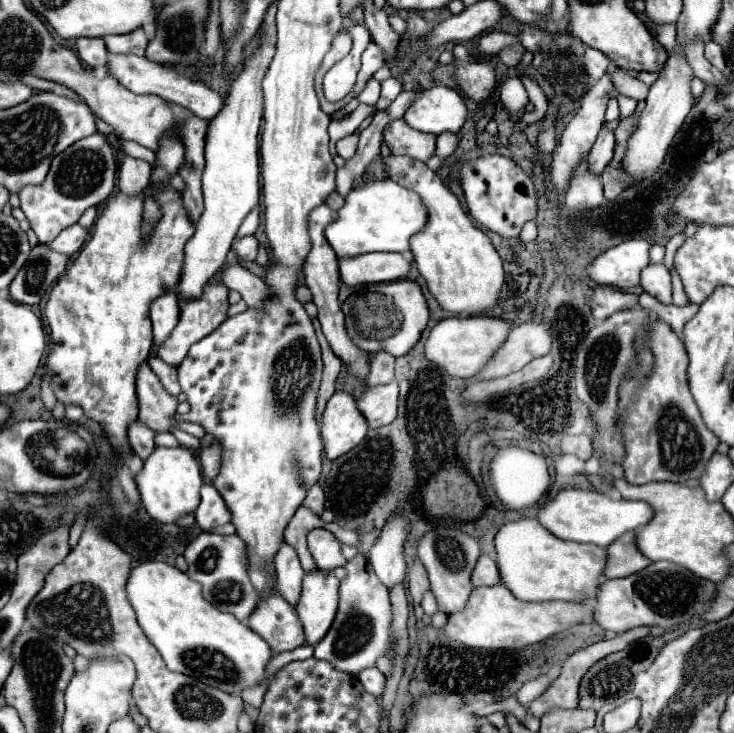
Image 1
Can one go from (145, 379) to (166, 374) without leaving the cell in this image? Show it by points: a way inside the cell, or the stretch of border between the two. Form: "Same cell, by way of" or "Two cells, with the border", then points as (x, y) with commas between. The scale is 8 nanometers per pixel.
Two cells, with the border (147, 361), (152, 371), (162, 382), (164, 389), (170, 395), (177, 397)

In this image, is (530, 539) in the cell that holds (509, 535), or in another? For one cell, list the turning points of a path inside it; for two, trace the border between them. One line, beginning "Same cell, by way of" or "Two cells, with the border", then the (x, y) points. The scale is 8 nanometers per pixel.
Same cell, by way of (519, 539)

